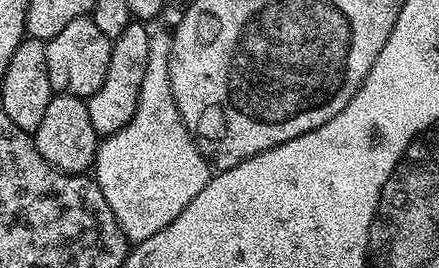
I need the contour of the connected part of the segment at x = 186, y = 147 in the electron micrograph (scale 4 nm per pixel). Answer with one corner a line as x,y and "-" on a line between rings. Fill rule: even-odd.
154,31
149,37
147,50
147,71
143,73
143,86
139,86
139,102
131,122
123,126
115,134
104,137
97,145
95,161
95,179
99,190
103,190
103,198
107,198
107,206
111,206
111,214
119,222
126,240
139,245
151,234
159,234
163,226
171,226
188,204
207,186
211,175
211,165
203,153
197,149
197,141
187,130
181,120
179,110
175,106
175,96
171,90
171,72
169,70
169,51
173,45
172,35
168,31

